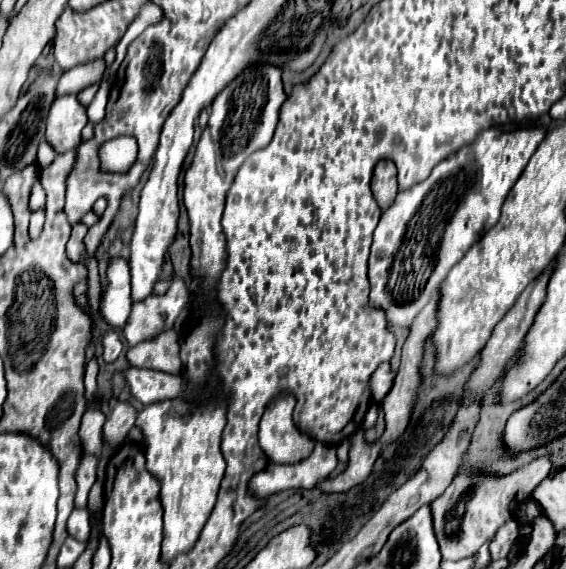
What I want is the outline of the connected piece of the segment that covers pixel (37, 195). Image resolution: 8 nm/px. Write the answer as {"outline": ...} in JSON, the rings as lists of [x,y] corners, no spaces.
{"outline":[[[34,185],[32,187],[32,193],[30,193],[30,213],[34,211],[40,211],[40,209],[46,209],[46,191],[42,189],[42,185]]]}

